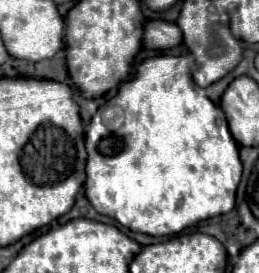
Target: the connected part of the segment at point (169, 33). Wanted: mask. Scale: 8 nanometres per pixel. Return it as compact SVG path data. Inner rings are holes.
M161 19L147 21L145 37L143 37L143 45L147 49L165 51L165 49L177 47L179 43L181 43L181 31L175 23L167 23L167 21L161 21Z

